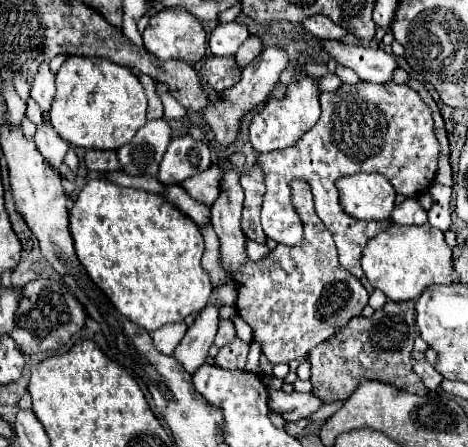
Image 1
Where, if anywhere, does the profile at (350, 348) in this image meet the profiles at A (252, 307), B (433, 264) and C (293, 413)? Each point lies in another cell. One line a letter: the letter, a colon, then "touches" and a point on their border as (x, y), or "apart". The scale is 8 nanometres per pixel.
A: touches (331, 334)
B: touches (402, 301)
C: touches (318, 396)

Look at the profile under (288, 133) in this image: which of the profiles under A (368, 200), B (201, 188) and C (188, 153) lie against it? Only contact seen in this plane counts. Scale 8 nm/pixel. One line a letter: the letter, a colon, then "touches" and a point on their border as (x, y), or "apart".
A: apart
B: apart
C: apart

